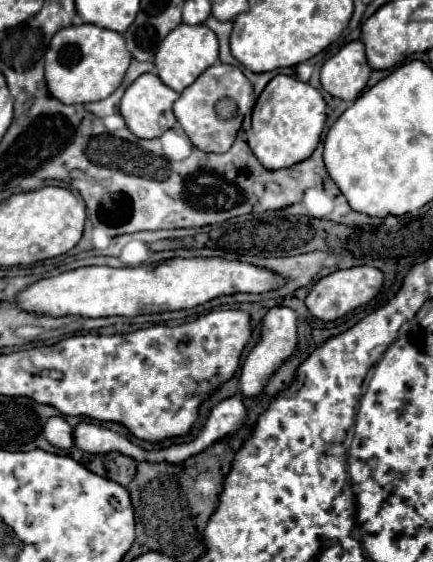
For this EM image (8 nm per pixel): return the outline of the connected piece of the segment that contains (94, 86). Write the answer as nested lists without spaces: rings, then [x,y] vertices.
[[[95,24],[69,26],[53,36],[45,54],[45,80],[49,92],[63,104],[85,104],[107,98],[121,84],[131,56],[119,32]]]

